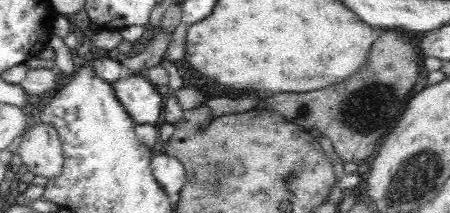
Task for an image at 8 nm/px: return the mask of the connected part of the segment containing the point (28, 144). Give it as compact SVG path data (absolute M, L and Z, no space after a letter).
M36 120L23 135L16 154L22 160L23 171L30 171L48 181L64 169L62 143L54 127L41 125Z

